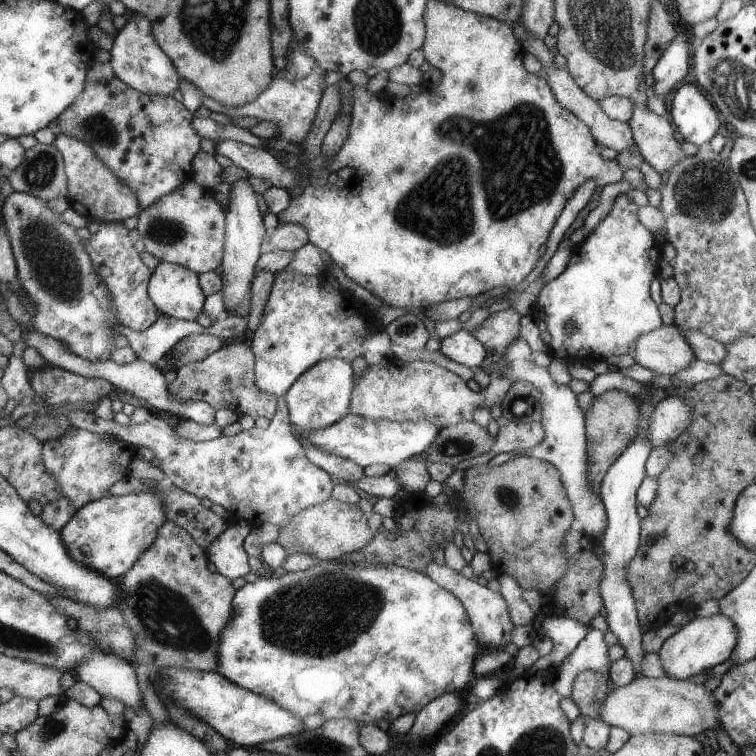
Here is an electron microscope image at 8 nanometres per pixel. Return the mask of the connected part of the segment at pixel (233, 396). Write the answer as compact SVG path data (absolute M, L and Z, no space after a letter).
M243 340L228 341L203 360L180 366L176 370L175 378L167 383L167 386L168 391L180 401L205 401L215 411L228 408L238 417L248 414L253 419L263 416L270 420L277 410L278 398L274 394L260 391L255 386L254 353Z

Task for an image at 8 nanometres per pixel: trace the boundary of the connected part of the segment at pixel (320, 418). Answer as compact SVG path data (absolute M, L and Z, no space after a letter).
M325 359L312 365L284 392L289 424L314 431L341 420L349 410L354 379L350 363L344 360Z

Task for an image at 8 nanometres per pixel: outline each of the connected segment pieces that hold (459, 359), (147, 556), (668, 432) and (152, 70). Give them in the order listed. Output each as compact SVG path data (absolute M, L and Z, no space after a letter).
M461 328L453 334L440 339L438 351L453 362L471 369L479 367L485 358L484 346L469 332Z
M165 519L158 528L158 535L151 544L139 553L130 569L116 581L119 602L115 604L122 614L124 625L131 631L134 645L134 664L139 676L151 676L161 667L191 669L196 671L216 670L216 646L218 632L230 620L231 599L234 592L231 579L217 571L199 568L207 562L201 546L191 540L191 535L173 521Z
M670 395L657 401L647 427L652 449L667 446L688 427L691 419L692 408L682 396Z
M131 13L123 26L117 30L113 37L111 48L108 50L109 62L114 76L121 79L126 85L139 92L167 96L171 95L177 86L179 78L175 74L170 57L163 52L156 43L152 32L152 24L141 14Z

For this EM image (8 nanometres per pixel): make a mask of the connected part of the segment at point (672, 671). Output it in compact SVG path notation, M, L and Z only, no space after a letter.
M721 613L706 617L693 617L687 624L670 634L656 652L661 668L672 679L689 679L705 673L716 664L728 659L736 641L735 625Z

